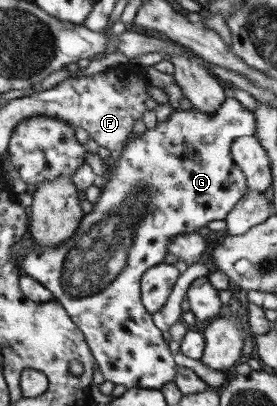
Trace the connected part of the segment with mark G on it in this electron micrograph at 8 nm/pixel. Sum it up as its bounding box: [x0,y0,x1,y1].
[21,96,259,389]

